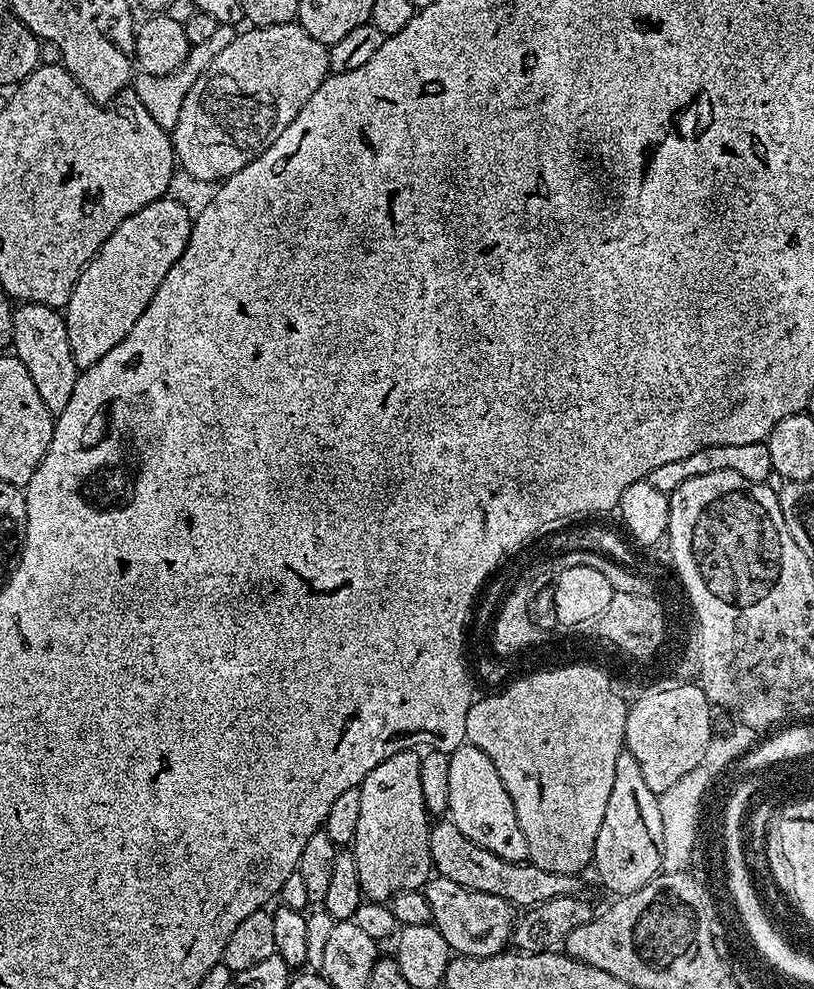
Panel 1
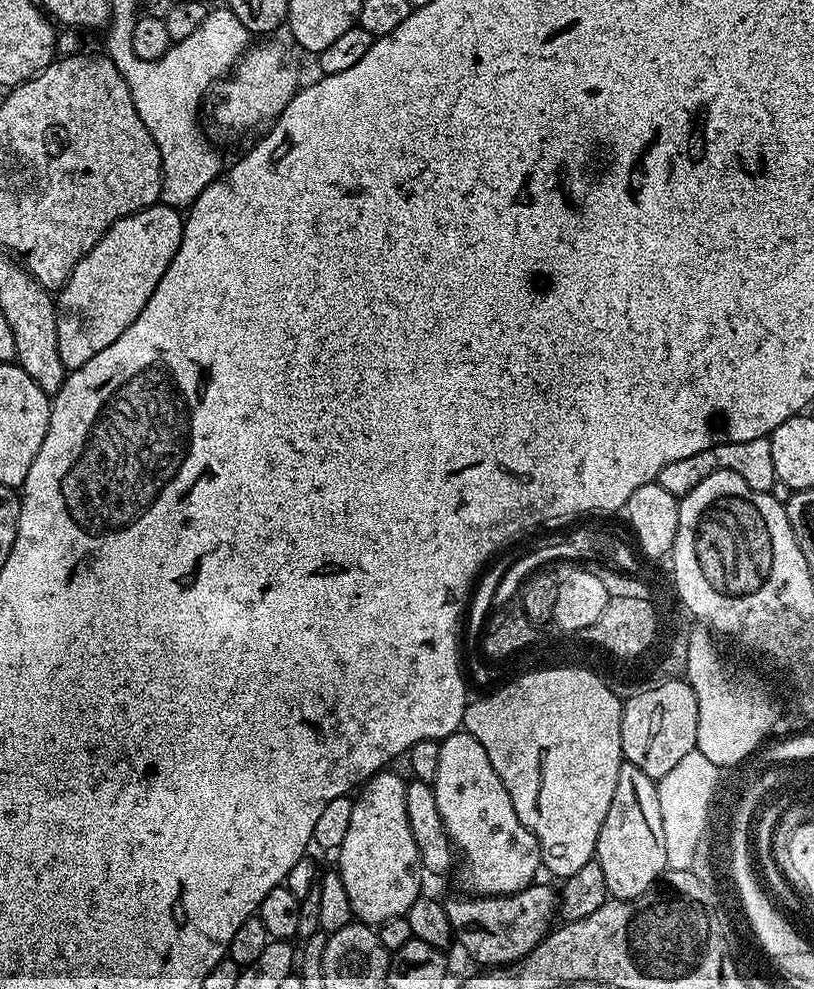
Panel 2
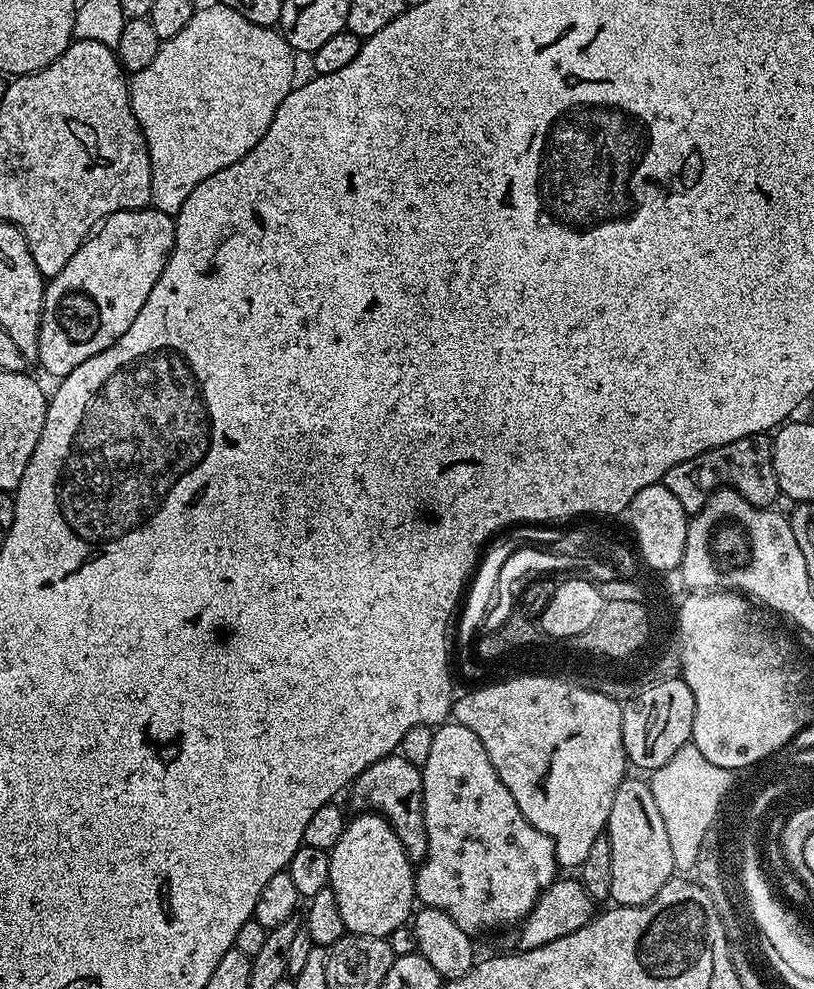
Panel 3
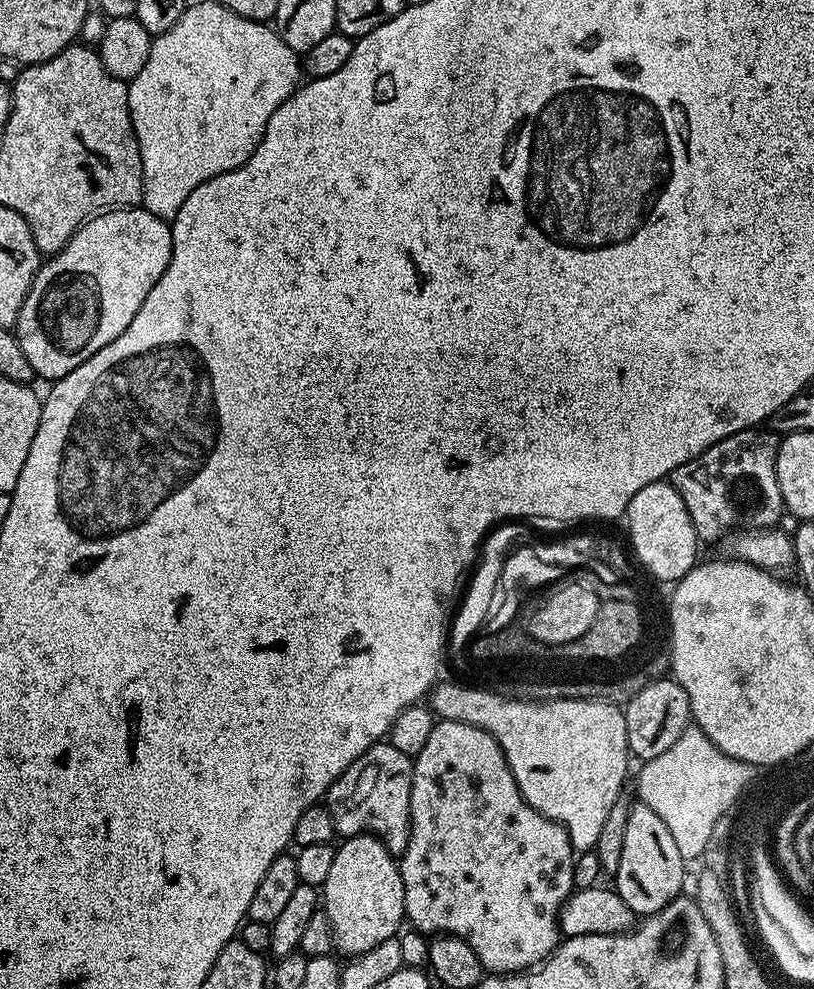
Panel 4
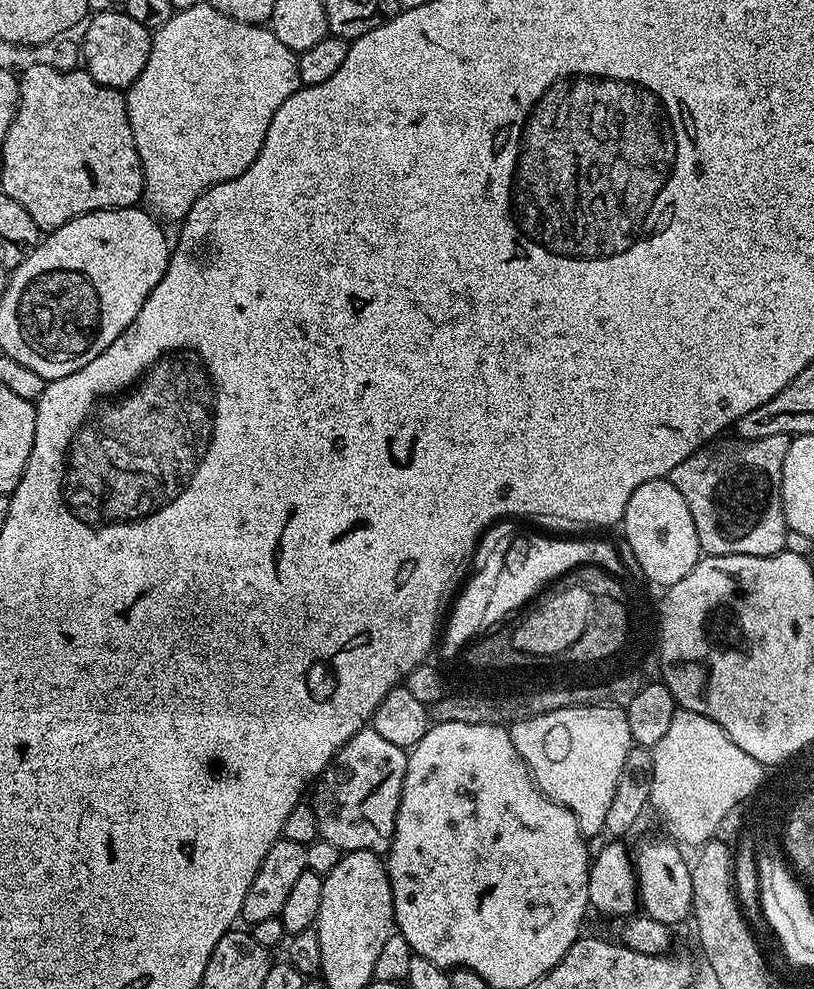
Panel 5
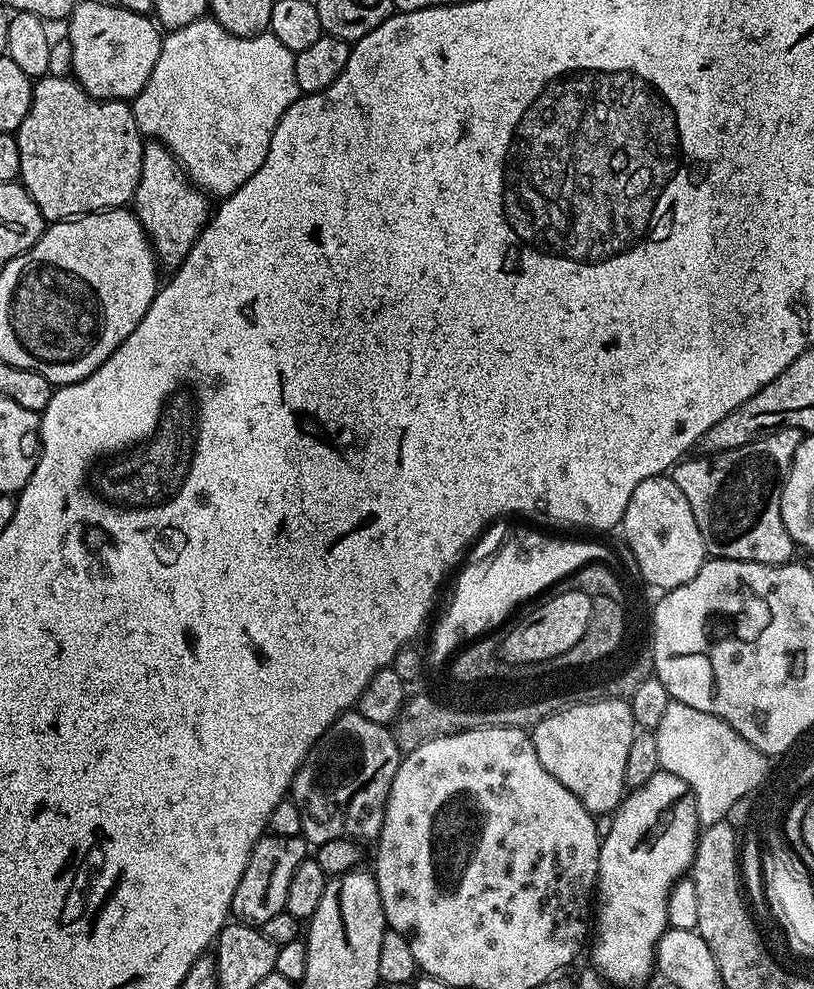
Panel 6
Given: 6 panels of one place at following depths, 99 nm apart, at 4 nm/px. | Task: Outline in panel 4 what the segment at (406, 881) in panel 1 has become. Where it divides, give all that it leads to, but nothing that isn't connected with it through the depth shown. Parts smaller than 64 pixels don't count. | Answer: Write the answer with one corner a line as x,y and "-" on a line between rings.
350,836
343,841
344,845
339,845
334,854
334,862
330,866
330,874
326,878
326,882
322,885
322,910
328,915
328,921
332,927
332,942
335,951
338,953
345,952
345,957
351,958
360,956
366,950
374,950
374,946
378,946
378,942
386,942
393,939
401,931
402,925
405,923
406,917
404,914
404,887
402,886
402,874
400,873
400,865
397,857
390,854
390,850
377,836

